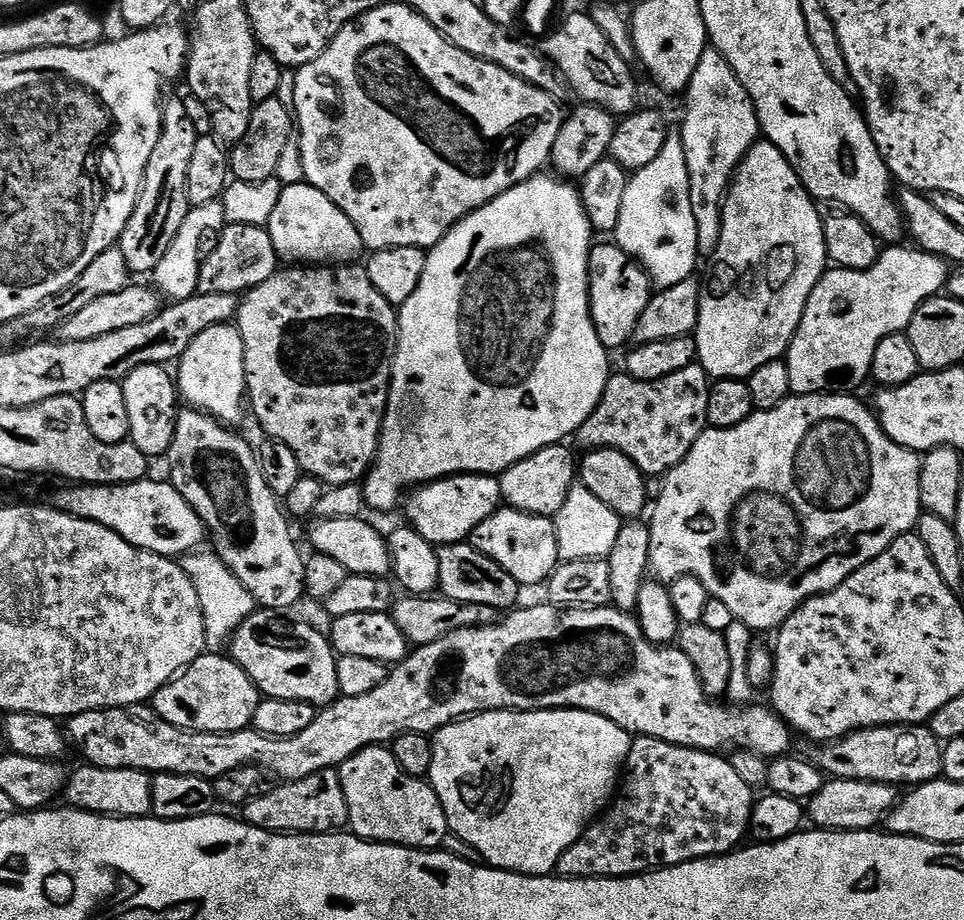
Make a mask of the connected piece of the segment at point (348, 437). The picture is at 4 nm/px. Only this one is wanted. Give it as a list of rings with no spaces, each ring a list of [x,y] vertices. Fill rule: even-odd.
[[[284,266],[277,270],[262,286],[254,286],[243,293],[234,317],[234,323],[242,334],[244,365],[246,366],[247,399],[250,412],[256,415],[258,423],[264,427],[265,437],[286,442],[298,457],[298,466],[306,476],[313,476],[325,486],[341,488],[347,484],[360,484],[368,475],[368,469],[376,463],[376,451],[380,445],[380,431],[388,405],[388,391],[392,381],[392,360],[396,357],[396,341],[400,330],[397,309],[370,282],[368,269],[364,266]]]

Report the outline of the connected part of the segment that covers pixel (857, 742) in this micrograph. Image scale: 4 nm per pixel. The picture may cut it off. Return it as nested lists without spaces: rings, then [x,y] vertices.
[[[888,724],[884,728],[860,728],[857,732],[819,745],[814,763],[821,772],[837,780],[869,780],[875,784],[915,786],[937,779],[942,773],[942,741],[924,724]]]

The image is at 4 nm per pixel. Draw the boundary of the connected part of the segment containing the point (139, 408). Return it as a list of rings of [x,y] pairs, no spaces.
[[[162,364],[138,366],[138,370],[130,370],[130,374],[122,381],[122,395],[126,397],[126,411],[130,418],[130,434],[128,440],[142,454],[149,458],[167,457],[170,446],[174,442],[176,417],[178,415],[178,384],[168,373],[169,369]]]

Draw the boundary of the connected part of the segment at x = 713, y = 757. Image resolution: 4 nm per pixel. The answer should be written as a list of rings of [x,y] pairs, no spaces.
[[[636,736],[632,741],[632,749],[628,755],[628,763],[622,773],[622,783],[614,799],[608,807],[588,825],[588,829],[558,858],[555,875],[565,877],[570,880],[590,880],[593,878],[619,878],[622,876],[638,876],[642,872],[654,872],[657,868],[673,868],[679,864],[685,864],[691,860],[707,860],[709,856],[727,856],[729,852],[739,849],[745,843],[744,835],[747,837],[750,832],[752,820],[752,805],[754,803],[754,789],[734,770],[731,759],[715,752],[703,752],[697,748],[687,748],[678,746],[670,742],[662,742],[658,738],[649,736]]]

